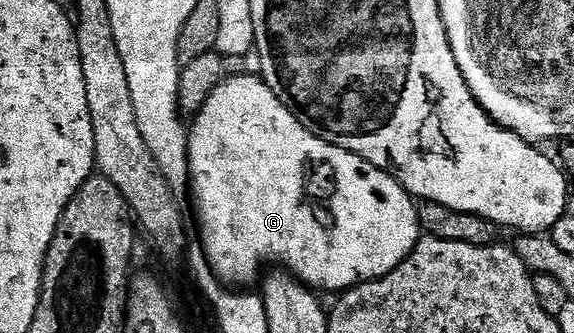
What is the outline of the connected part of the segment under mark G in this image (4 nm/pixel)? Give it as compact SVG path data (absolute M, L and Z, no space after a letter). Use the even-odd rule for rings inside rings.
M240 75L241 77L226 76L215 91L211 91L211 99L203 103L203 107L192 118L189 130L189 177L193 180L193 205L197 208L197 221L201 224L201 245L200 248L213 269L217 280L229 287L249 287L257 276L260 278L261 264L264 261L274 261L274 266L284 267L292 276L296 277L302 285L308 285L314 291L321 289L337 289L344 291L352 289L355 285L361 285L365 281L374 281L391 272L407 255L417 246L423 234L421 224L417 218L417 206L414 198L404 189L389 173L384 173L379 167L367 163L359 155L351 151L343 151L343 147L335 147L319 135L307 131L295 115L282 103L275 91L267 87L267 83L257 75Z

